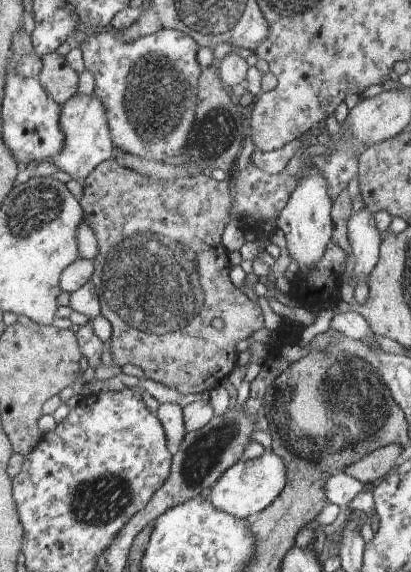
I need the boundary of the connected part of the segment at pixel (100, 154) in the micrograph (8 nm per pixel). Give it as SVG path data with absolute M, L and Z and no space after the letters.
M78 93L63 105L61 127L65 133L65 146L60 157L52 160L52 163L58 170L83 184L100 164L112 159L115 143L112 141L107 107L95 93L91 96Z

